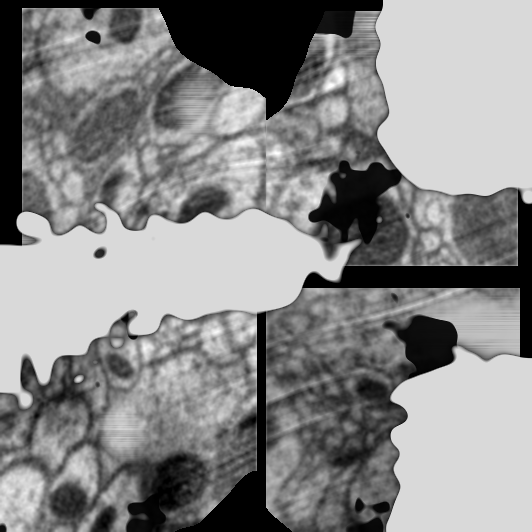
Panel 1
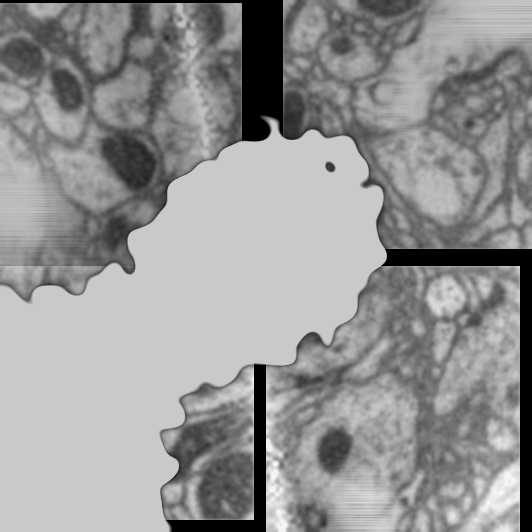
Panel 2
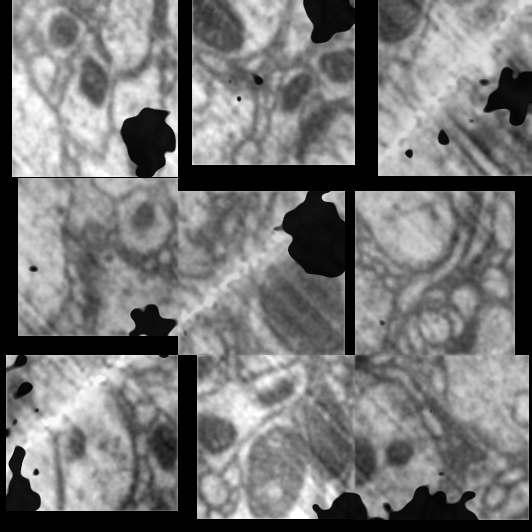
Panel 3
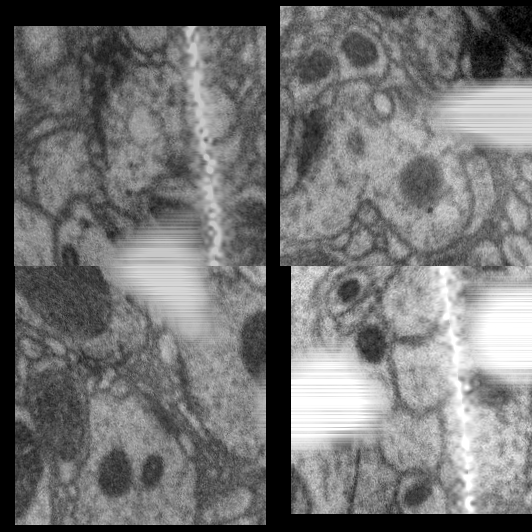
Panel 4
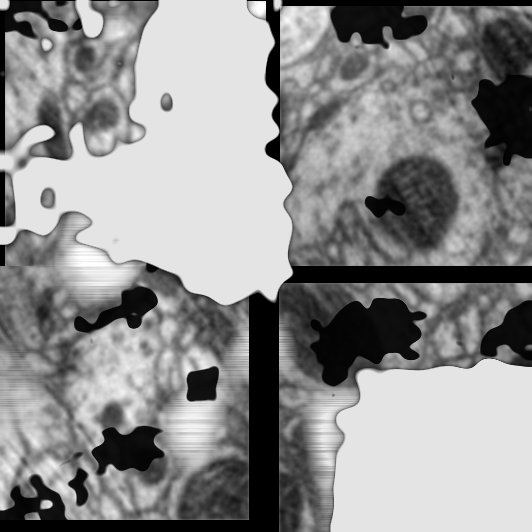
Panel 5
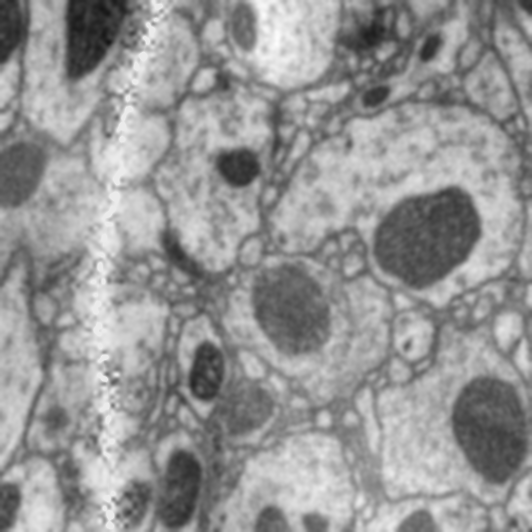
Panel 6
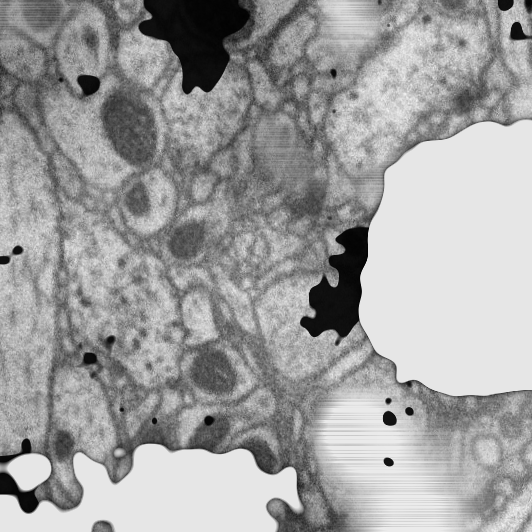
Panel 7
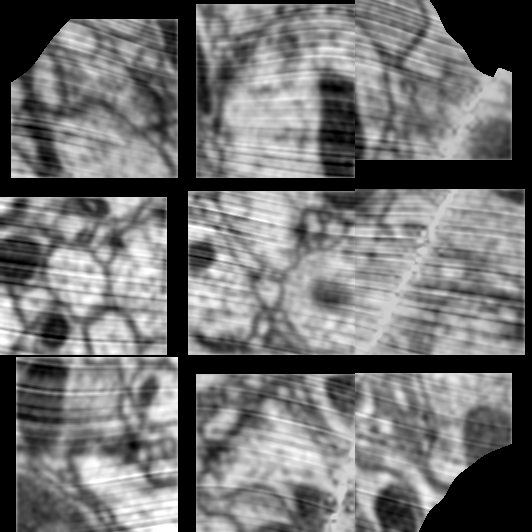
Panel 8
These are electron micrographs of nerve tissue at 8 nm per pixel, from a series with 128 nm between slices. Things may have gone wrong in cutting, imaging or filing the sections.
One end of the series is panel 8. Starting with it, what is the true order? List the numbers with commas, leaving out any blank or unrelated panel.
8, 6, 1, 5, 4, 3, 2, 7

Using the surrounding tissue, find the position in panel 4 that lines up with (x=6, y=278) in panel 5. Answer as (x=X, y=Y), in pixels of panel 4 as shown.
(x=41, y=35)

